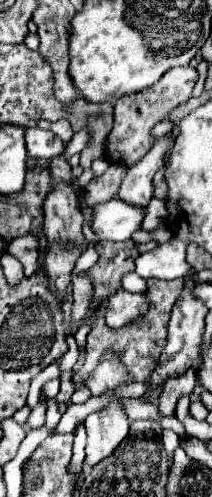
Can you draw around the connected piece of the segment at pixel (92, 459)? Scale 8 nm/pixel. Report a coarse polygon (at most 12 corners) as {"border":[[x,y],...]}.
{"border":[[122,402],[90,414],[86,464],[110,456],[128,434]]}

